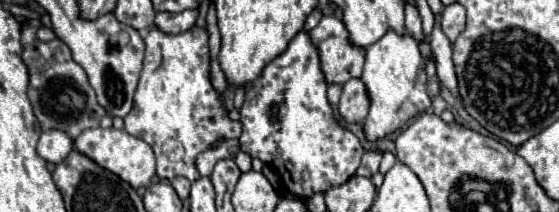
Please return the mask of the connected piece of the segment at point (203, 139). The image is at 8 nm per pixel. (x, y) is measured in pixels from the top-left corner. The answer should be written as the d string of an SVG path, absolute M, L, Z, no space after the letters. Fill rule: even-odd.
M194 25L184 33L168 35L152 27L144 43L144 69L134 105L124 117L124 129L152 147L156 155L156 175L160 179L172 181L174 177L186 177L198 181L196 157L218 139L238 139L242 133L242 123L228 117L220 93L212 87L208 31Z

